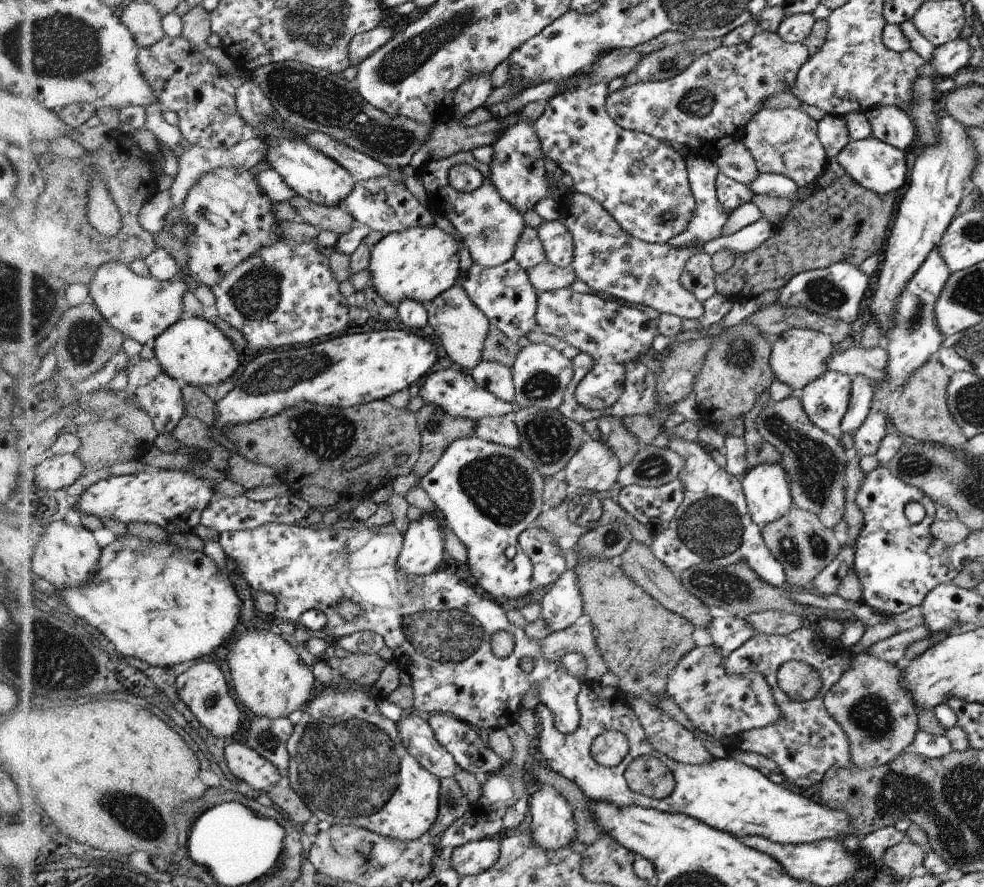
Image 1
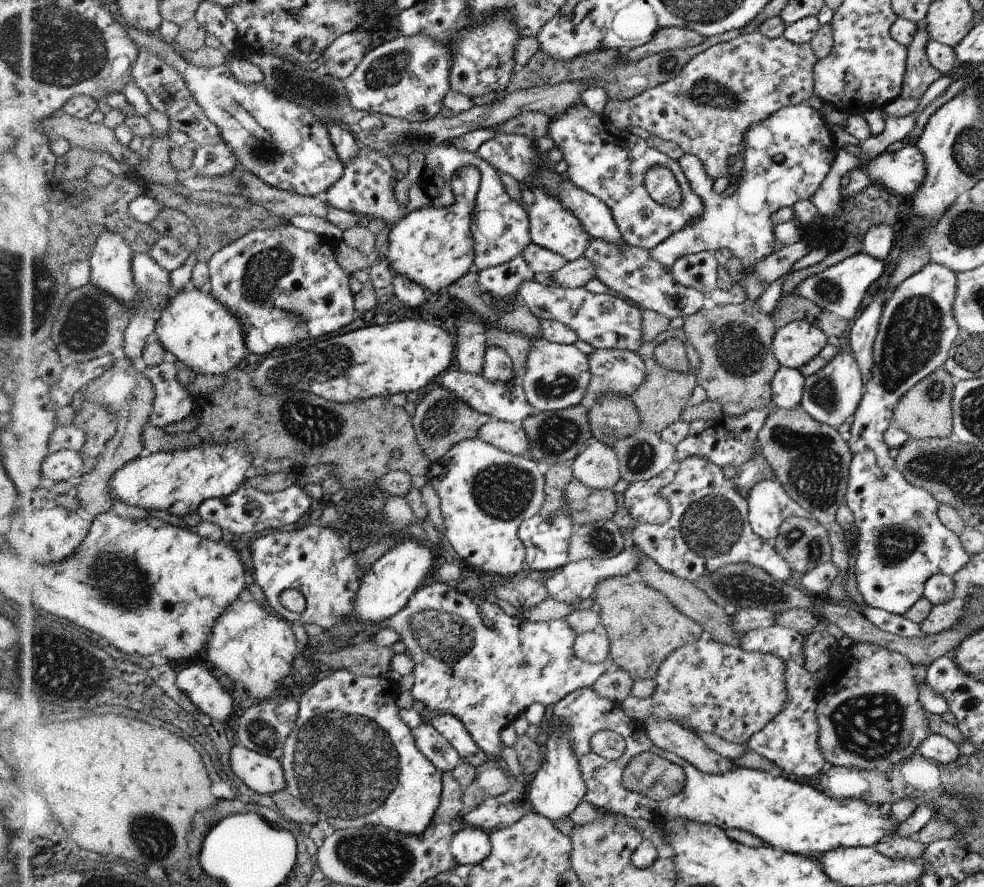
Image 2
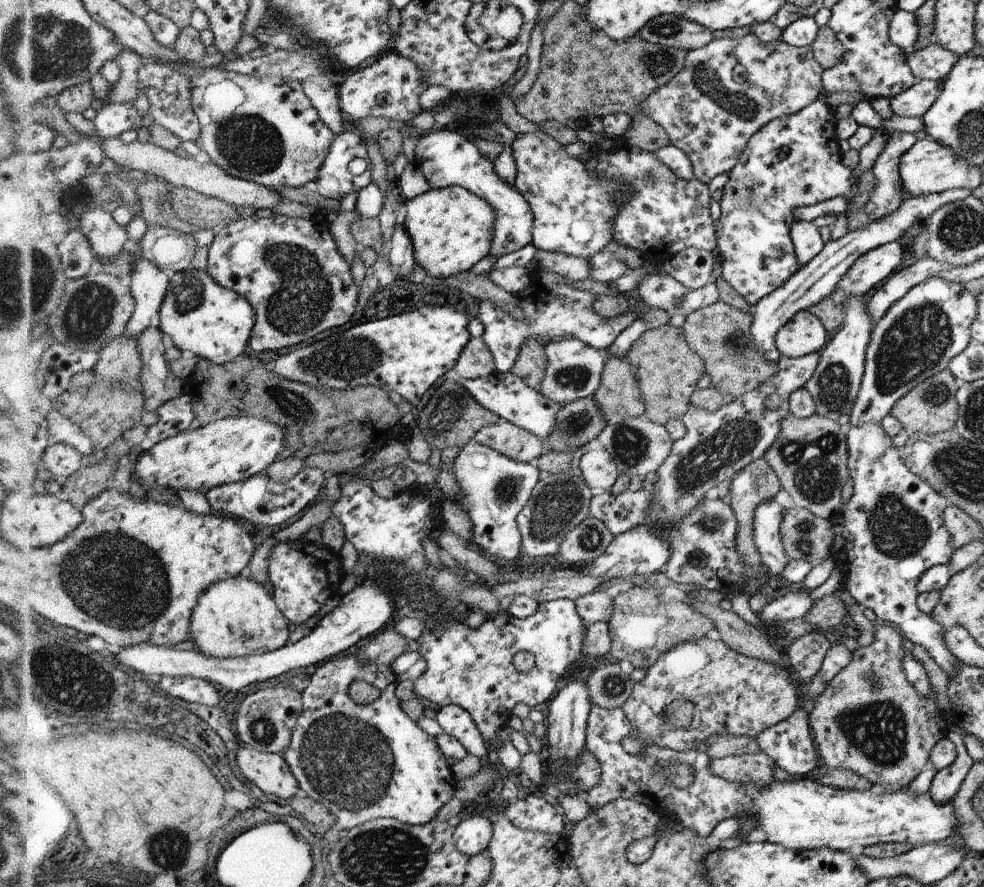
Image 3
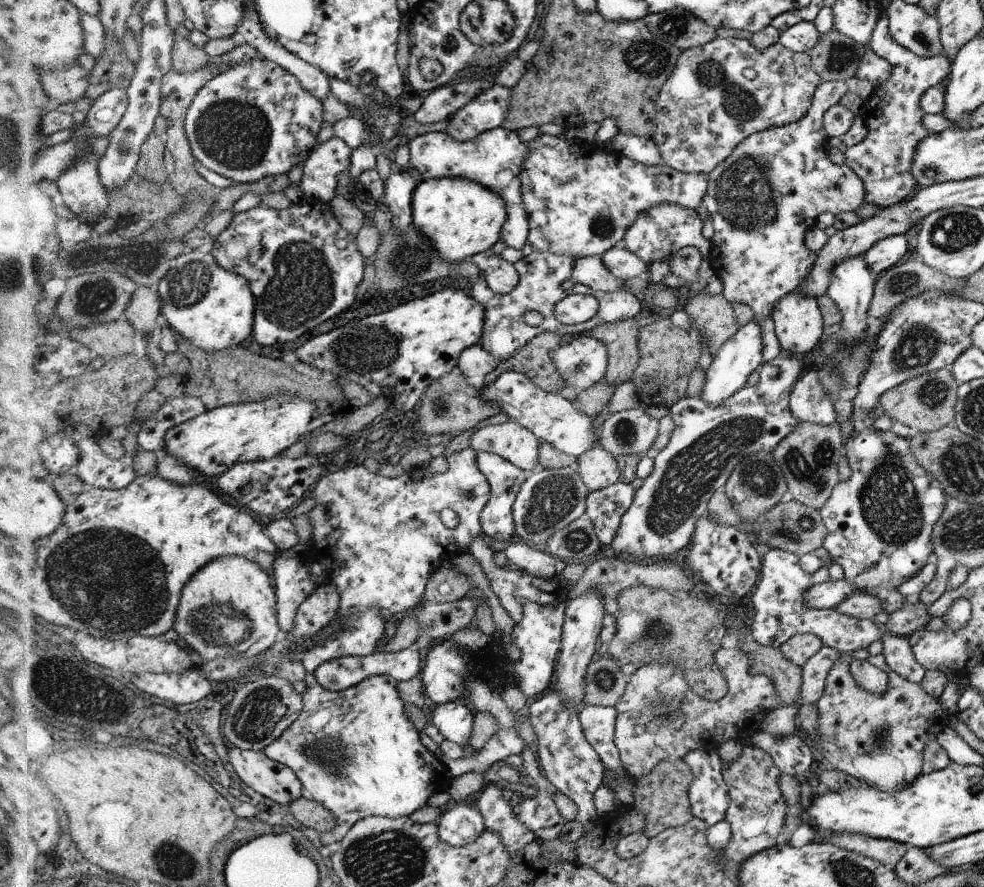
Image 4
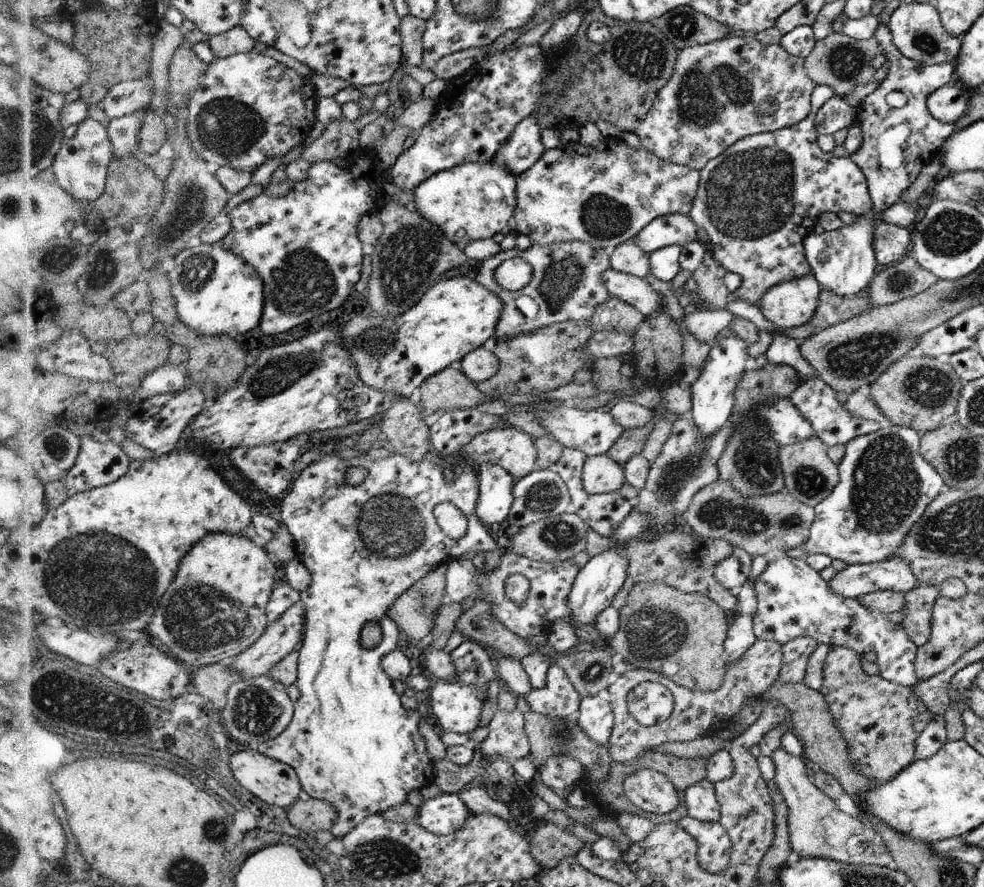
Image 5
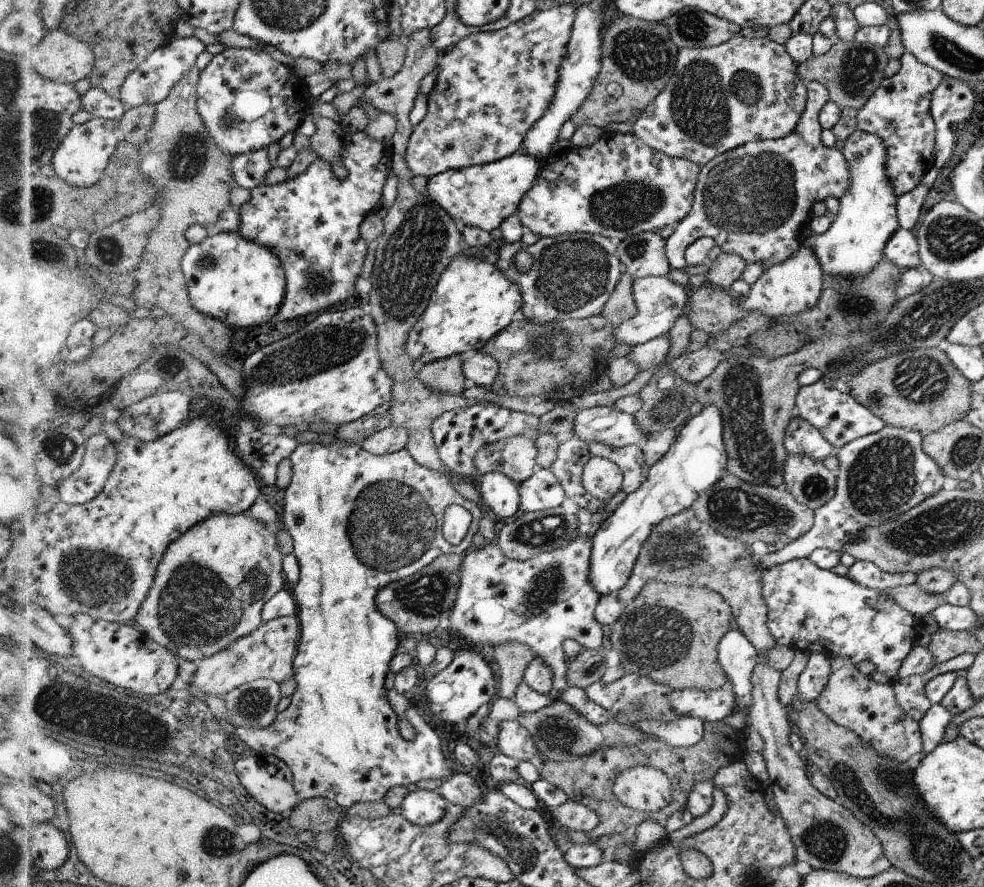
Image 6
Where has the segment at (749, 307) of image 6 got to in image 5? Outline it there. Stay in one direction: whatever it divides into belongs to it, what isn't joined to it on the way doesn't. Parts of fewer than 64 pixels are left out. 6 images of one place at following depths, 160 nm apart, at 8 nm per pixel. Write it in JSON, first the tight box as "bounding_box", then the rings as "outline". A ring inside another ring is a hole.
{"bounding_box":[682,274,821,343],"outline":[[[813,274],[777,284],[759,304],[760,312],[779,329],[811,322],[820,304],[821,283]],[[726,308],[715,311],[714,309],[694,309],[682,318],[682,326],[701,343],[712,343],[734,319],[734,314]]]}

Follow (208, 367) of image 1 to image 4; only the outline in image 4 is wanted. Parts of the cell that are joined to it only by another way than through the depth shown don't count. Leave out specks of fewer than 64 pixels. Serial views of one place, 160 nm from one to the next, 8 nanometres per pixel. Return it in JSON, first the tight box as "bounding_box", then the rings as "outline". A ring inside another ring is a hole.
{"bounding_box":[160,249,258,353],"outline":[[[198,249],[184,253],[179,257],[170,272],[160,282],[160,293],[163,298],[163,314],[170,328],[184,341],[189,340],[195,346],[208,352],[223,353],[237,346],[248,346],[248,340],[255,331],[258,298],[250,281],[242,275],[230,272],[220,266],[216,257]]]}

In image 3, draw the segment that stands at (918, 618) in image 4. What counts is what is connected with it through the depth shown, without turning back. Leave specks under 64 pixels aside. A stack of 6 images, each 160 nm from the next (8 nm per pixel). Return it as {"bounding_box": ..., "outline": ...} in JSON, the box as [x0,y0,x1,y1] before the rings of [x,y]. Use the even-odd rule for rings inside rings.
{"bounding_box":[810,626,946,793],"outline":[[[882,626],[874,632],[874,641],[868,646],[860,646],[855,650],[852,660],[834,676],[832,682],[828,684],[815,699],[814,708],[810,713],[810,724],[814,731],[814,740],[818,743],[818,752],[822,756],[822,760],[828,768],[844,768],[844,770],[855,772],[860,776],[864,776],[873,788],[883,792],[894,793],[905,789],[910,782],[917,778],[926,762],[929,761],[930,751],[933,750],[940,738],[944,738],[944,728],[946,728],[946,720],[940,712],[940,707],[936,702],[921,697],[917,689],[910,688],[910,680],[903,668],[903,659],[905,658],[907,643],[904,636],[898,630],[894,630],[891,626]]]}

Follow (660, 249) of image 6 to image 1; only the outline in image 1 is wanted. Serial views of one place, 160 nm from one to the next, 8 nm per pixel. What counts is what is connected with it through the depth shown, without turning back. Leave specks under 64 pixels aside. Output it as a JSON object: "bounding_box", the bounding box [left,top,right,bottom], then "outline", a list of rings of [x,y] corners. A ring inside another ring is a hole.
{"bounding_box":[525,261,576,294],"outline":[[[540,261],[536,266],[525,269],[531,286],[539,294],[554,289],[566,288],[576,279],[573,267],[555,267],[550,261]]]}

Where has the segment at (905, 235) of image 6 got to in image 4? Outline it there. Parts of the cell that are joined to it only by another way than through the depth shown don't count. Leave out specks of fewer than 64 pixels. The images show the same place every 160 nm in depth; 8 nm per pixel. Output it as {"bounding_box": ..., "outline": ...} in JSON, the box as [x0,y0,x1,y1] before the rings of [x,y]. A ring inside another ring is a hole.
{"bounding_box":[863,235,908,275],"outline":[[[894,235],[883,238],[873,244],[864,254],[863,259],[869,269],[880,275],[891,266],[900,263],[904,254],[908,252],[908,242],[904,235]]]}

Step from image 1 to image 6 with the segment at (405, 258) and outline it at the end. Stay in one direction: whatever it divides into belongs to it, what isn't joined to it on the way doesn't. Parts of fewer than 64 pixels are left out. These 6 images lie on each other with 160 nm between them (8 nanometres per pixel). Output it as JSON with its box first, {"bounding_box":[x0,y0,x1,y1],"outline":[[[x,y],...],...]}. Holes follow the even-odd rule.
{"bounding_box":[427,150,540,232],"outline":[[[518,150],[504,159],[485,165],[463,169],[450,169],[427,180],[430,199],[454,220],[462,220],[465,226],[477,226],[490,232],[517,212],[524,198],[540,174],[540,162],[533,156]]]}

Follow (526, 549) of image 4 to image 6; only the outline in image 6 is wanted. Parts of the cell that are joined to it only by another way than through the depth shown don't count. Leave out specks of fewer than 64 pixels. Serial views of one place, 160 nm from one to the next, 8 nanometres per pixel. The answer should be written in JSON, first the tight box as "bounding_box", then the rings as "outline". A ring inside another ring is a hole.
{"bounding_box":[238,440,482,810],"outline":[[[337,440],[332,446],[323,446],[318,443],[299,444],[297,449],[289,456],[292,467],[293,476],[291,482],[284,493],[283,516],[279,525],[286,529],[293,538],[293,552],[298,560],[300,567],[300,579],[291,586],[292,593],[296,596],[297,612],[301,617],[301,642],[297,652],[297,658],[294,659],[294,677],[296,681],[296,690],[291,696],[291,704],[283,712],[279,712],[275,718],[275,722],[267,729],[255,728],[238,728],[239,736],[260,755],[272,755],[285,761],[293,771],[293,785],[297,789],[300,799],[306,800],[314,797],[326,797],[336,801],[343,810],[348,810],[356,803],[378,802],[386,796],[386,792],[394,786],[408,786],[408,784],[416,784],[420,780],[434,780],[435,778],[443,778],[446,780],[452,776],[452,764],[448,764],[446,756],[442,754],[442,744],[438,740],[438,736],[434,734],[434,730],[428,725],[417,711],[408,711],[403,715],[412,723],[416,730],[415,740],[404,740],[398,732],[398,714],[392,710],[388,696],[386,696],[386,688],[384,688],[384,680],[388,674],[388,662],[393,660],[394,650],[398,648],[398,630],[393,620],[389,617],[380,618],[380,612],[376,610],[376,594],[378,590],[382,590],[389,586],[390,583],[398,582],[409,576],[416,574],[418,571],[428,567],[433,560],[440,558],[446,553],[456,553],[459,555],[466,554],[466,548],[472,542],[472,536],[478,532],[478,524],[482,518],[482,510],[478,508],[478,503],[468,502],[451,485],[450,476],[436,469],[426,468],[424,465],[418,464],[405,448],[401,451],[393,452],[390,456],[379,456],[366,452],[360,444],[347,443]],[[458,504],[470,511],[471,525],[464,540],[457,545],[451,545],[442,533],[442,524],[444,520],[444,511],[447,506]]]}

